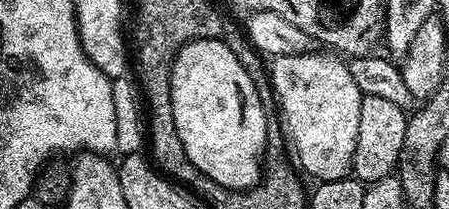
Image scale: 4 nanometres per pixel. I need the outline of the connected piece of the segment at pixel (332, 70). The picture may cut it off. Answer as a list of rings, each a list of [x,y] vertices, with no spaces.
[[[329,51],[287,55],[272,62],[271,80],[279,124],[296,164],[317,177],[318,182],[350,176],[355,143],[359,139],[359,107],[363,95],[355,87],[355,79],[351,79],[348,64]]]

